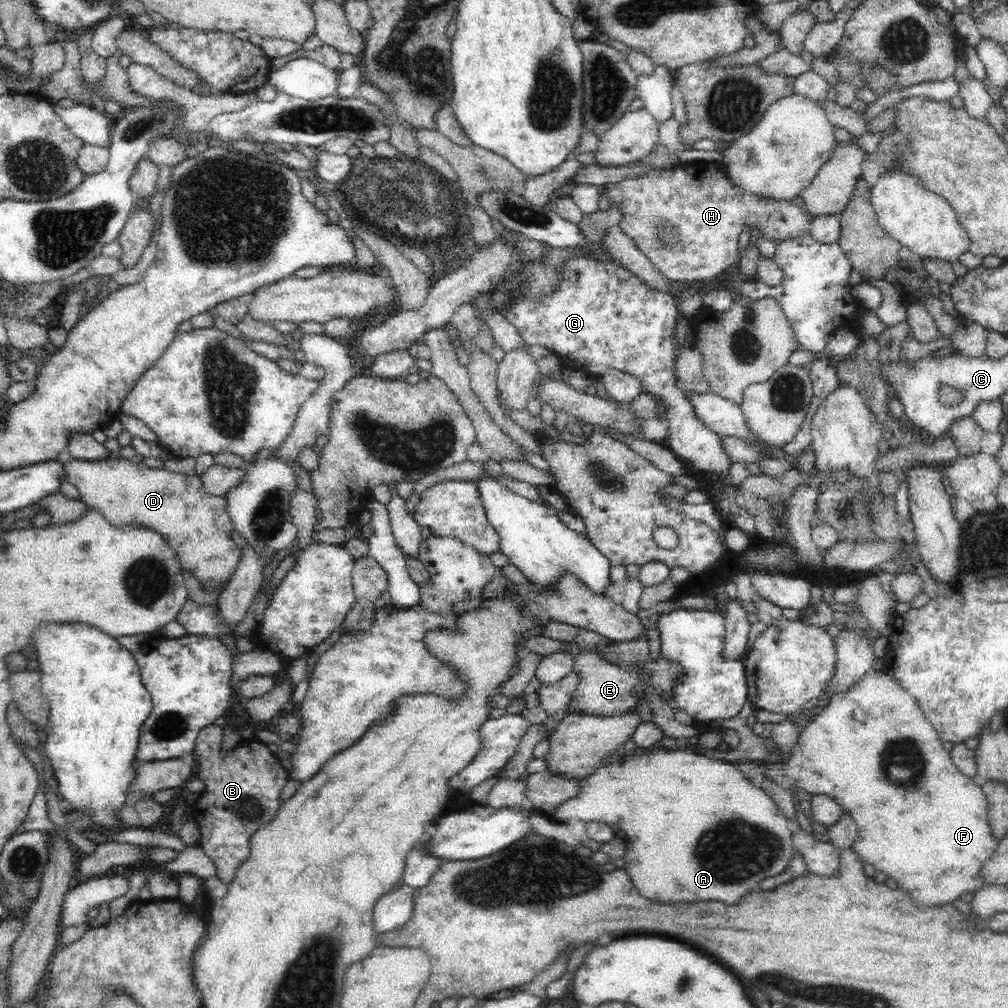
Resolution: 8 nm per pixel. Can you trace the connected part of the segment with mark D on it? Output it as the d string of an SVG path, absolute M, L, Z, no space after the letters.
M64 455L63 461L64 480L70 481L78 489L78 500L86 504L88 509L98 511L113 526L121 528L125 525L141 525L165 537L178 554L182 568L190 570L198 578L202 589L216 589L233 576L241 558L241 546L229 538L229 533L235 529L229 514L226 513L226 499L206 493L205 486L197 474L172 474L166 469L148 468L141 462L121 458L84 461Z

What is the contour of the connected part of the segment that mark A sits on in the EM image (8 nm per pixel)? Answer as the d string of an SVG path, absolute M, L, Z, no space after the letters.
M658 750L650 752L644 756L628 756L620 758L606 768L599 768L590 776L582 780L579 793L565 800L562 804L550 809L550 816L560 823L567 823L570 819L578 819L582 822L602 822L606 824L618 824L624 830L626 839L626 853L623 856L625 861L625 871L630 874L634 887L646 894L646 898L654 902L708 902L708 900L718 900L718 902L738 902L742 894L748 894L750 890L758 888L758 884L764 878L774 878L783 874L786 868L790 867L789 862L796 858L795 847L792 844L792 832L788 829L788 822L778 805L766 795L761 787L754 786L744 775L736 769L732 763L725 763L716 759L716 764L712 764L710 757L700 756L700 753L688 752L684 750Z

